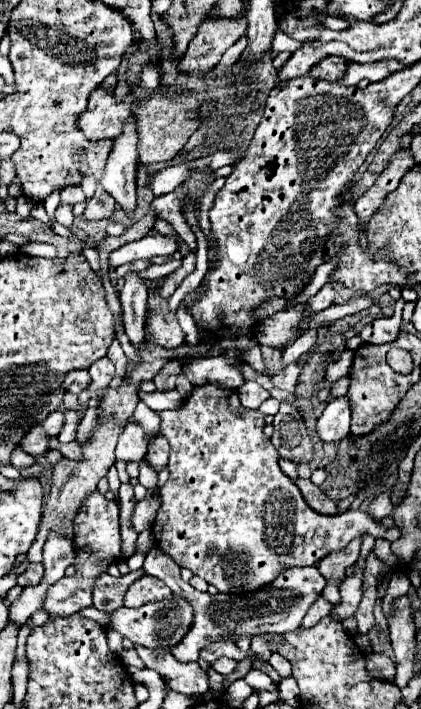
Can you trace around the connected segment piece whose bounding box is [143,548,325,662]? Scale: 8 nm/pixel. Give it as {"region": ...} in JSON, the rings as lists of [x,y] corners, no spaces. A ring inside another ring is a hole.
{"region":[[[153,548],[147,554],[143,562],[143,570],[149,576],[155,576],[167,582],[173,594],[183,596],[183,600],[187,600],[195,608],[195,624],[191,624],[191,632],[187,632],[187,636],[183,636],[183,640],[175,648],[171,648],[171,654],[179,662],[197,662],[199,650],[211,642],[219,642],[219,640],[237,642],[243,636],[255,636],[263,632],[283,632],[285,634],[285,632],[297,630],[309,606],[321,596],[321,590],[325,586],[325,578],[319,574],[319,570],[315,566],[307,566],[307,568],[283,570],[271,584],[265,584],[265,588],[259,588],[249,594],[199,592],[191,584],[181,580],[179,576],[181,566],[177,566],[171,556],[159,552],[159,548]]]}

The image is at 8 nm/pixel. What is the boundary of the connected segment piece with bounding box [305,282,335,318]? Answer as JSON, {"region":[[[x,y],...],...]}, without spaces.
{"region":[[[327,282],[315,296],[311,296],[309,298],[309,302],[307,302],[307,312],[305,312],[305,318],[309,318],[309,314],[313,314],[313,312],[319,312],[319,310],[325,310],[325,308],[329,308],[331,304],[333,304],[333,296],[335,296],[335,290],[333,290],[333,286],[331,286],[333,282]]]}

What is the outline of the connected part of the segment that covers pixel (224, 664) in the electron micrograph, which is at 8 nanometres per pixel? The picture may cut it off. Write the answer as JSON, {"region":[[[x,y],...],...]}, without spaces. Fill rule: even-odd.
{"region":[[[221,656],[221,658],[217,658],[217,660],[213,662],[213,668],[215,668],[219,674],[223,674],[223,676],[229,676],[229,674],[233,674],[233,672],[235,672],[235,668],[237,668],[237,662],[235,662],[235,660],[231,660],[231,658],[225,658],[225,656]]]}

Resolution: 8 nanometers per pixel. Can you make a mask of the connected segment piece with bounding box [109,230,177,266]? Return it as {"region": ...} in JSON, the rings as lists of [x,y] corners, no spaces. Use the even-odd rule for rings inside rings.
{"region":[[[149,232],[145,238],[123,244],[121,248],[113,250],[109,254],[111,266],[121,266],[127,262],[133,262],[137,258],[153,258],[153,256],[169,256],[177,250],[177,244],[169,236],[161,236],[159,232]]]}

